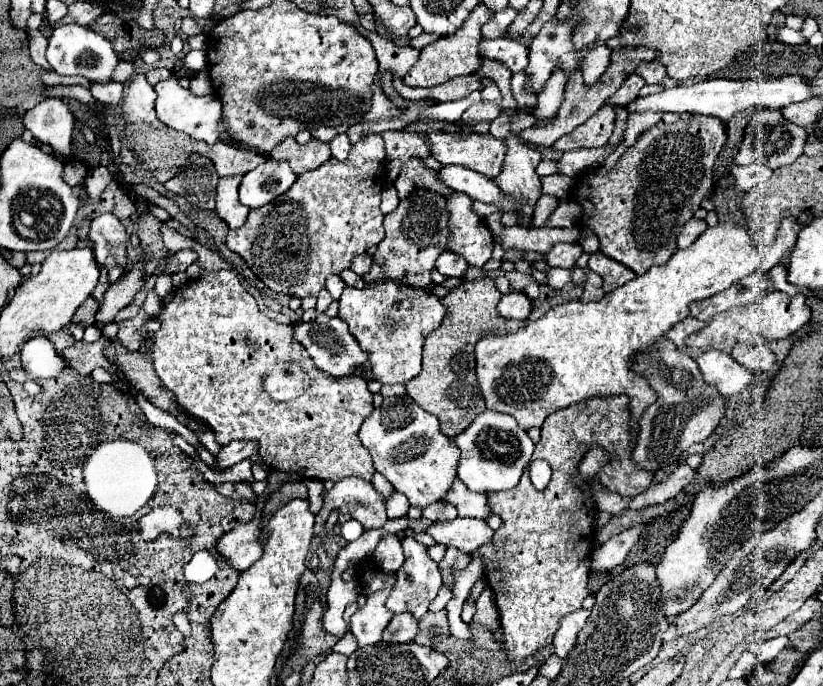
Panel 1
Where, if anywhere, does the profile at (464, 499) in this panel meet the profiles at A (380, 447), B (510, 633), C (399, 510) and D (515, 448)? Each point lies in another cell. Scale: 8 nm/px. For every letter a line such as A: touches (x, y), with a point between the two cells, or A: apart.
A: touches (450, 488)
B: touches (488, 504)
C: apart
D: touches (468, 488)

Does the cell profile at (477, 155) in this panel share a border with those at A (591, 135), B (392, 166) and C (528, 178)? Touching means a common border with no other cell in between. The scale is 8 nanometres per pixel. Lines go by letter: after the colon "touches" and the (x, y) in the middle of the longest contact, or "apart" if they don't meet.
A: apart
B: touches (428, 142)
C: touches (504, 158)

